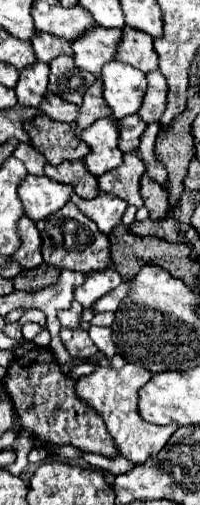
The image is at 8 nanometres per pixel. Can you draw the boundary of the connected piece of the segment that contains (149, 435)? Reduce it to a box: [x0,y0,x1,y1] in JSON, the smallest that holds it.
[77,363,177,465]

